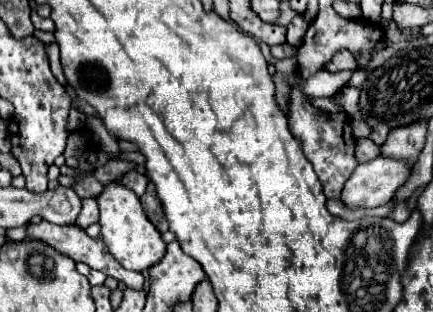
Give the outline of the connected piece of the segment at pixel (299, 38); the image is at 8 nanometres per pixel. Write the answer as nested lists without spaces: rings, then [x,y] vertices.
[[[301,16],[293,18],[293,22],[287,26],[287,42],[293,44],[293,46],[299,46],[303,42],[303,36],[307,32],[307,26],[309,24]]]

